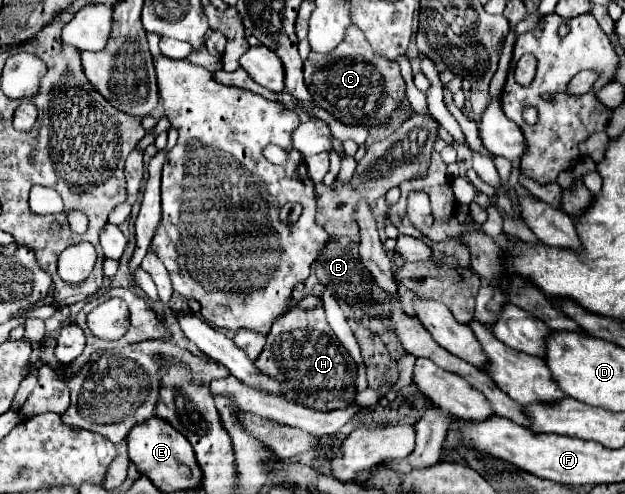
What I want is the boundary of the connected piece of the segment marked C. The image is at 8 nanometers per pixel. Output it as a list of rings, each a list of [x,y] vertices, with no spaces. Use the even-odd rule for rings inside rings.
[[[350,25],[346,31],[344,41],[328,55],[310,55],[308,61],[304,61],[304,79],[306,79],[306,87],[312,95],[312,99],[326,111],[330,111],[338,121],[346,123],[346,125],[382,125],[386,123],[386,119],[392,115],[392,111],[400,105],[406,85],[404,79],[400,75],[400,65],[396,61],[386,61],[382,57],[378,57],[370,43],[366,41],[364,33],[356,27]]]

